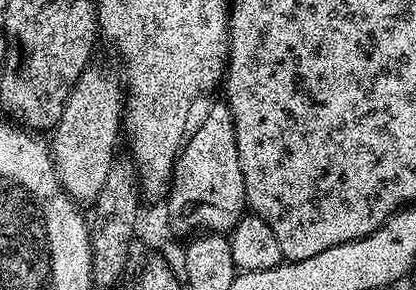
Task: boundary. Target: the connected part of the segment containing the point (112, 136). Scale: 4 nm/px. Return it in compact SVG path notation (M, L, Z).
M89 65L87 70L81 72L62 108L62 116L50 134L50 153L60 189L80 204L95 203L117 157L116 141L122 138L126 90L121 75L96 65Z

